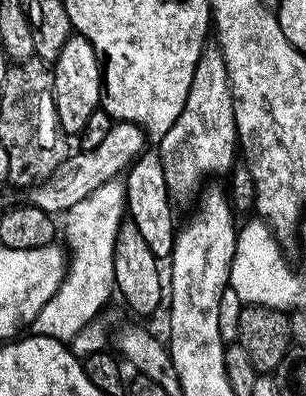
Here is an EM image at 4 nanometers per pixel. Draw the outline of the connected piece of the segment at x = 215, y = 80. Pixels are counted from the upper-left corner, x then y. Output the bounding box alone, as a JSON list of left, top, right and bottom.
[156,45,240,204]

